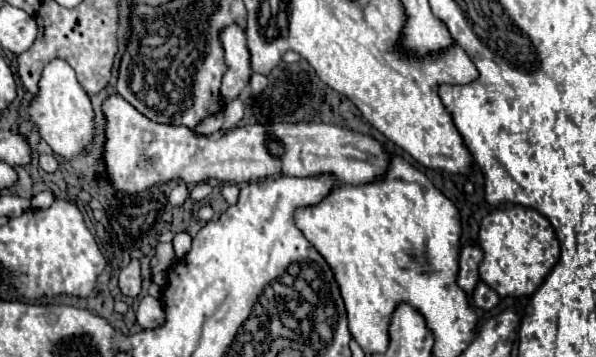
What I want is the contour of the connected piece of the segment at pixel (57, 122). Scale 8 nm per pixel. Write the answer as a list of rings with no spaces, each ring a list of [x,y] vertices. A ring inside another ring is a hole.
[[[52,59],[44,67],[42,77],[38,81],[38,93],[32,97],[26,111],[30,115],[30,121],[38,127],[40,137],[52,147],[54,153],[62,157],[72,157],[78,155],[90,143],[90,133],[94,129],[92,105],[66,61]]]

